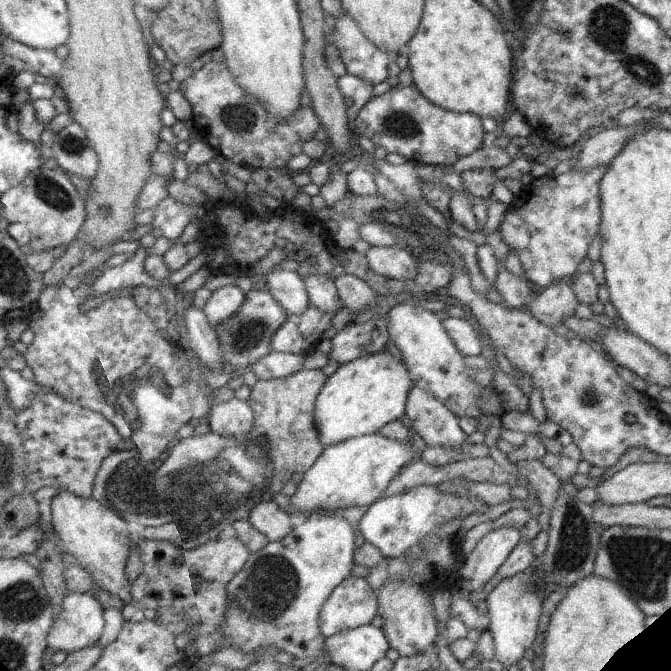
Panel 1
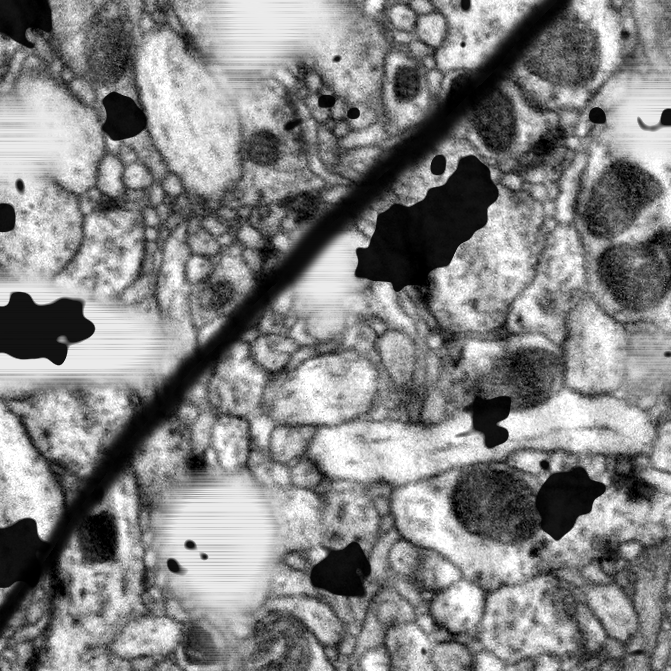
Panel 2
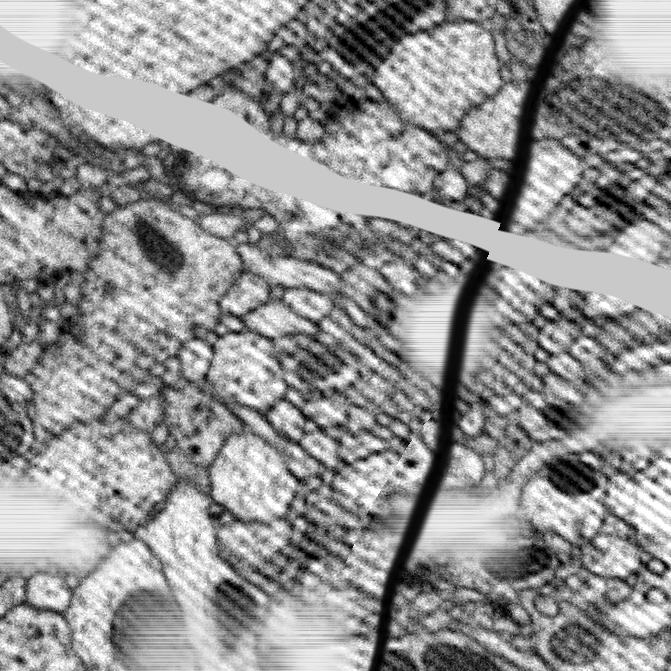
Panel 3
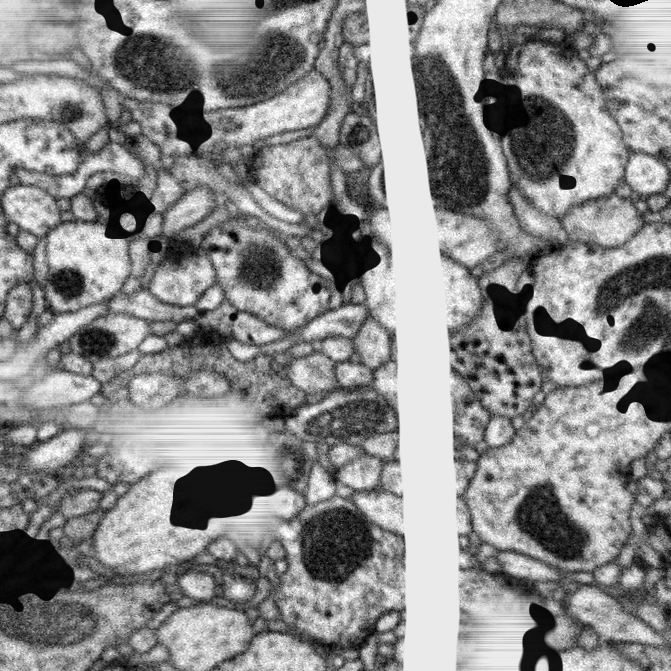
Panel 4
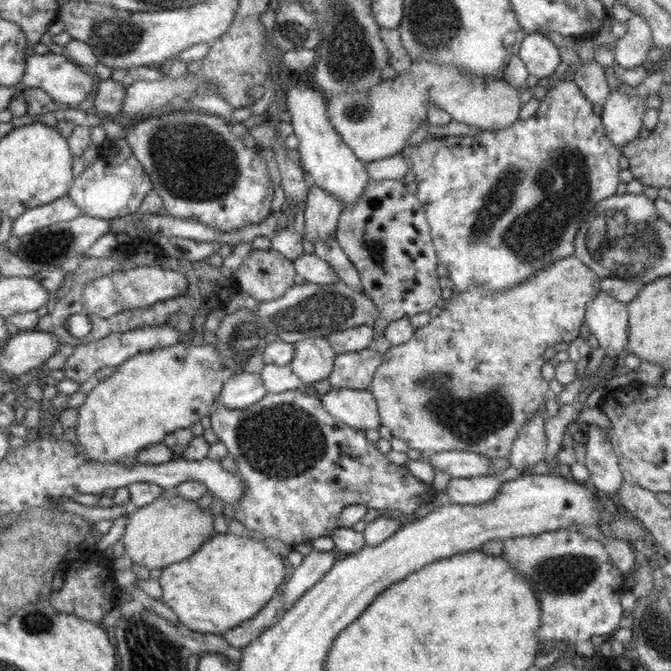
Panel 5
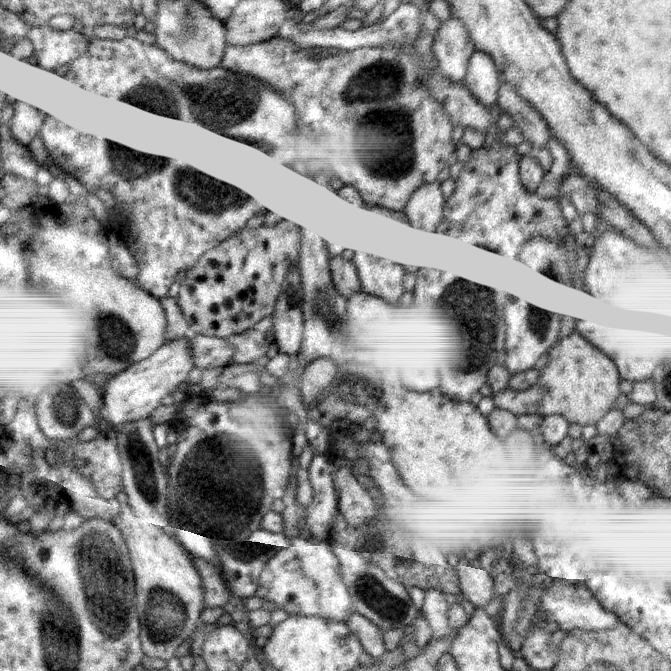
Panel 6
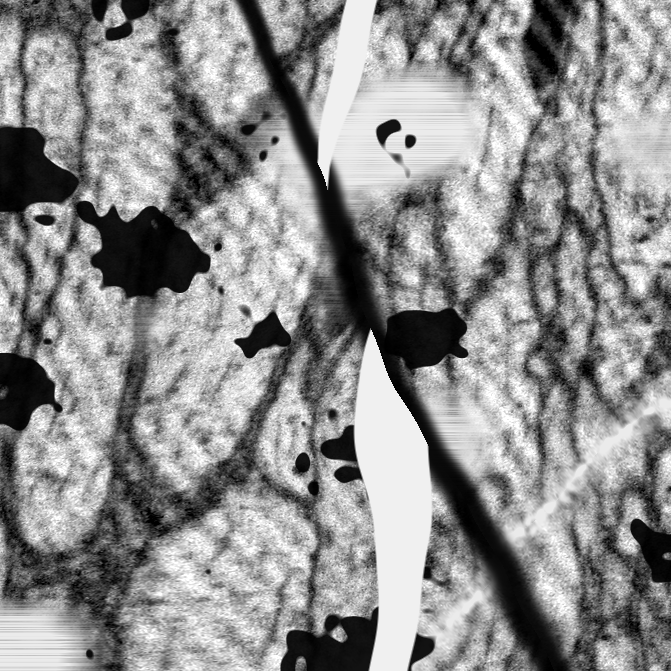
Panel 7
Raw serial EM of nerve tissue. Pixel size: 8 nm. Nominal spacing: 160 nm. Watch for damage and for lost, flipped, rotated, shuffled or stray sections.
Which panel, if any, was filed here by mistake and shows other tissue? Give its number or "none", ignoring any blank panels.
7

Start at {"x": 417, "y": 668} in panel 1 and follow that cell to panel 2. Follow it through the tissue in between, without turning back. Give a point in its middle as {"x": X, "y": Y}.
{"x": 454, "y": 659}

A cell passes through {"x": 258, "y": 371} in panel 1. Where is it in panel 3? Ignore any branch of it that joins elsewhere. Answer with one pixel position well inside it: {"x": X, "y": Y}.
{"x": 324, "y": 448}

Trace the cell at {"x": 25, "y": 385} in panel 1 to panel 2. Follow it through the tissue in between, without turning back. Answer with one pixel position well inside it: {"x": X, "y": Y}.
{"x": 569, "y": 180}

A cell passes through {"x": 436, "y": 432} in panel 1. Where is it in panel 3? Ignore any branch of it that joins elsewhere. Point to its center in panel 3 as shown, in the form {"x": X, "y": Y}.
{"x": 196, "y": 356}

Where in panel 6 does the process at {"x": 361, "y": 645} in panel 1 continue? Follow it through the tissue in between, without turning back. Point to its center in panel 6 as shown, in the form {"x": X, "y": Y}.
{"x": 15, "y": 194}

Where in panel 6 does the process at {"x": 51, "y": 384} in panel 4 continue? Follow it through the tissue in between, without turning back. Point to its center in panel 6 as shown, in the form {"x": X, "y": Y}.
{"x": 435, "y": 609}

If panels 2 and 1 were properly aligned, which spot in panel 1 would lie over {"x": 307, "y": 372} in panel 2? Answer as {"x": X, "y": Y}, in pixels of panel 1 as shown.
{"x": 321, "y": 392}

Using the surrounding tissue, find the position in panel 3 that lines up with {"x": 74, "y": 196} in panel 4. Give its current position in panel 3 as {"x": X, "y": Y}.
{"x": 568, "y": 566}

